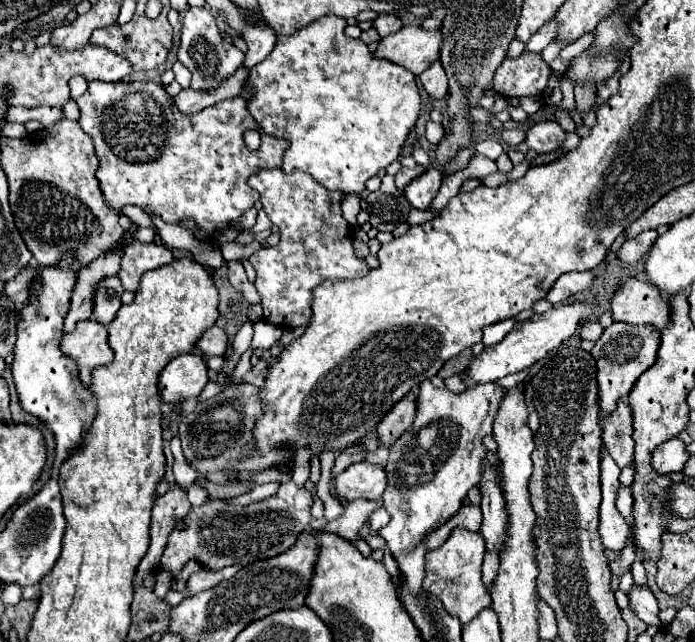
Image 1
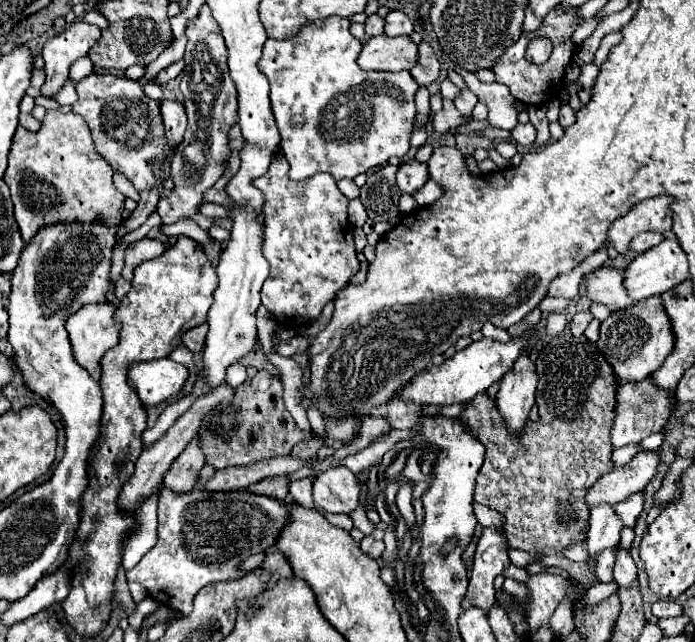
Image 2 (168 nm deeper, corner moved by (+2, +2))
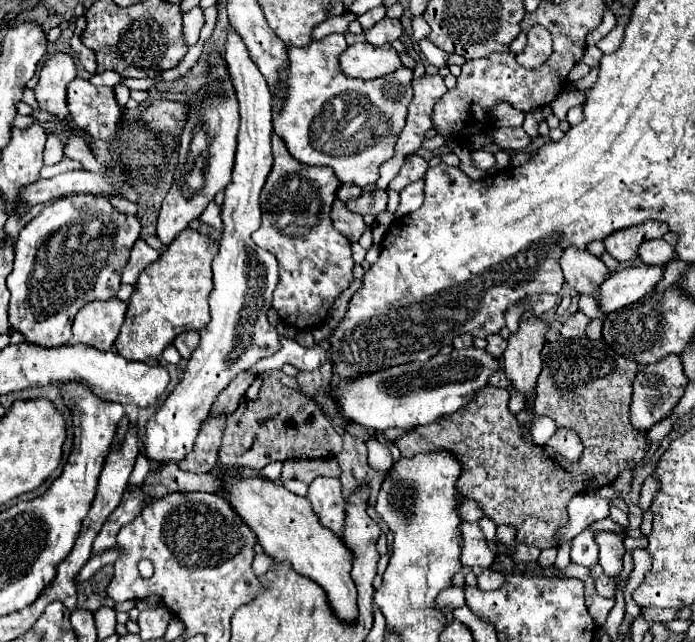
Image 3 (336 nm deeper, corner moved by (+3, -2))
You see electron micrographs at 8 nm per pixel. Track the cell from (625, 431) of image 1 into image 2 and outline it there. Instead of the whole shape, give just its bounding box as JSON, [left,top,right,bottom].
[612,381,674,447]

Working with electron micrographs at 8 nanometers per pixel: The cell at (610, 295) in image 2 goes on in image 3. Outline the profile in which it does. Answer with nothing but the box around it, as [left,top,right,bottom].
[561,247,611,299]

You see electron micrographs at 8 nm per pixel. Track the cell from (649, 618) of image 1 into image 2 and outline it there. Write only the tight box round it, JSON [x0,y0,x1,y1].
[614,545,636,587]

